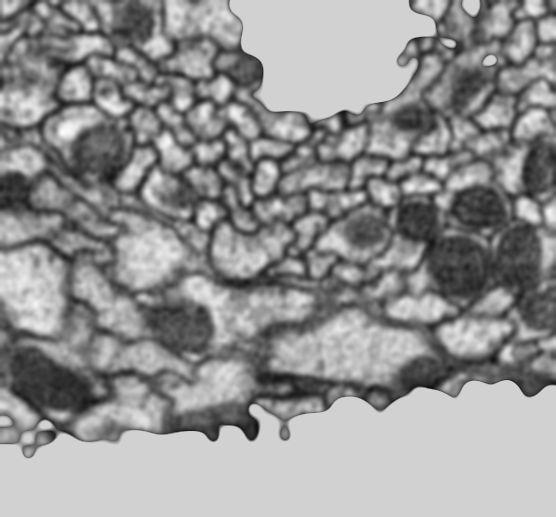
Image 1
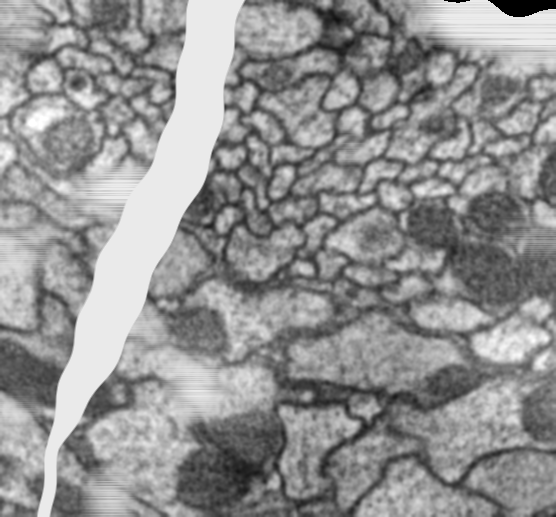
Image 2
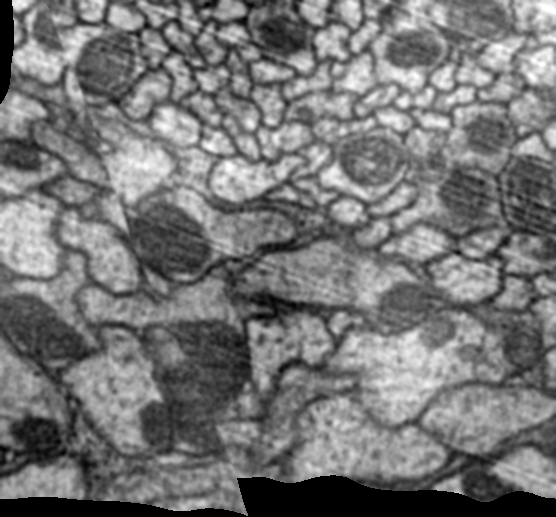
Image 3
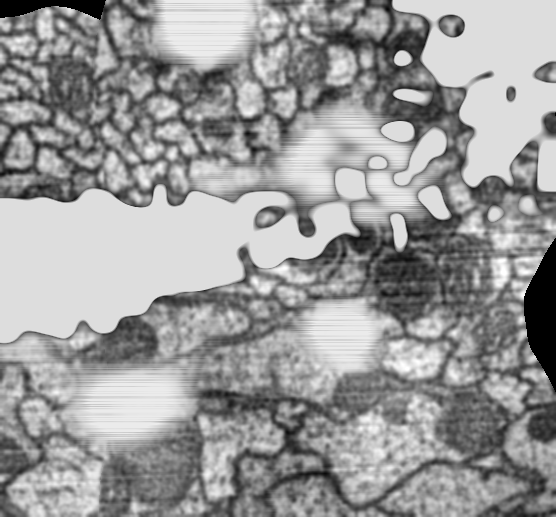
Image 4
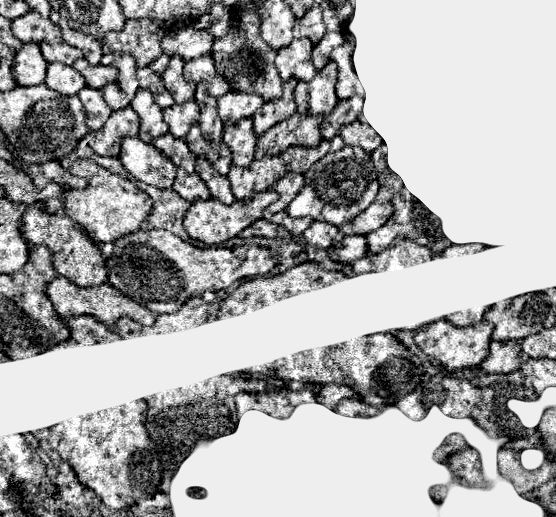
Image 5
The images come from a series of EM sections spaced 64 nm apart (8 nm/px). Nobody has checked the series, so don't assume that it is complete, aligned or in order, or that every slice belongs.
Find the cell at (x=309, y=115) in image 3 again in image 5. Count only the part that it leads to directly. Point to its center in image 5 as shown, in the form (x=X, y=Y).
(x=292, y=131)

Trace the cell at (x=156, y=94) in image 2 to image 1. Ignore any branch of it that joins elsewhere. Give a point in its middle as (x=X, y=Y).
(x=183, y=95)

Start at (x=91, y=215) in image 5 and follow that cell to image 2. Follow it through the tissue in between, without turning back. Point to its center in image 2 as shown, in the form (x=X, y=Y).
(x=172, y=261)

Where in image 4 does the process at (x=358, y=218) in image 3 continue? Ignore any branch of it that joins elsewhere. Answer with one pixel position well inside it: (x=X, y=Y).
(x=290, y=297)

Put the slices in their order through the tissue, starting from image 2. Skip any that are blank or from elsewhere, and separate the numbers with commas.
2, 1, 4, 5, 3

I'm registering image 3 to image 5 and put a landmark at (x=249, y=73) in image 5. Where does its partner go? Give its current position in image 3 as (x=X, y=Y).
(x=283, y=45)

